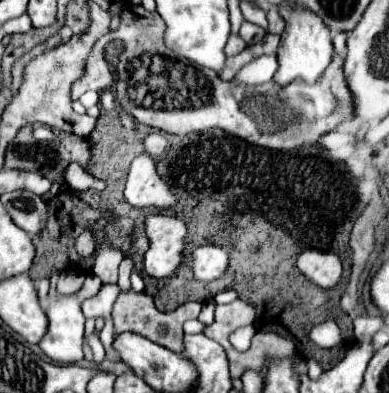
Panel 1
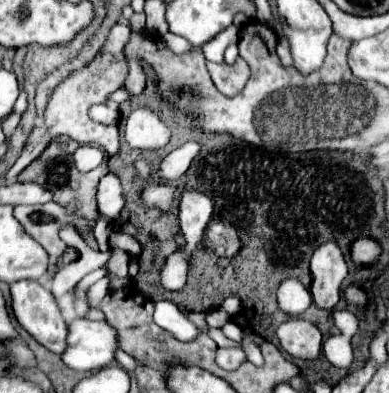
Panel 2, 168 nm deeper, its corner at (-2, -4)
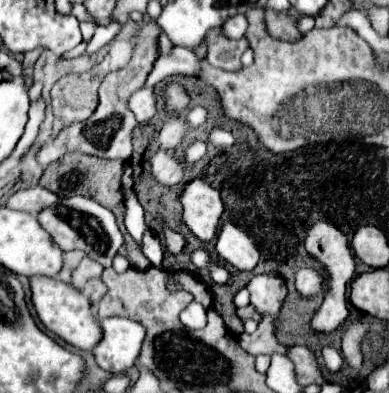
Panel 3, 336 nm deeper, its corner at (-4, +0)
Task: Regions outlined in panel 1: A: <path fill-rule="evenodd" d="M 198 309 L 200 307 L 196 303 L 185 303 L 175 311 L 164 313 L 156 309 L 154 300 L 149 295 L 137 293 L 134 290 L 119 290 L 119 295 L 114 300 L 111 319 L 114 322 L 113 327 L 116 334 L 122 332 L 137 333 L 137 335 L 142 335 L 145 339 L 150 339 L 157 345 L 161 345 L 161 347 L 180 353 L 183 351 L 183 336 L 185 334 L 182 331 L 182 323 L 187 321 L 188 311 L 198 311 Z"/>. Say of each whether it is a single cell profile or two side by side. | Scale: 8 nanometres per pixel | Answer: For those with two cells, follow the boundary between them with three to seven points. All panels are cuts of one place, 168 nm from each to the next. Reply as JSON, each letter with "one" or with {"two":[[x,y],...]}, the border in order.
{"A":"one"}

